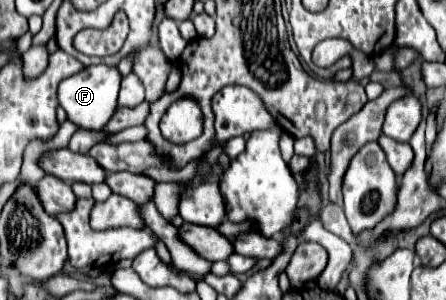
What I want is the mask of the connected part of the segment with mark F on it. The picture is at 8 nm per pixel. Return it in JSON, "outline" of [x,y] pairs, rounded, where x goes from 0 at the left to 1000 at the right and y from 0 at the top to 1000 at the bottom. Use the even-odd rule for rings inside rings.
{"outline":[[[222,213],[222,220],[195,220],[177,247],[164,247],[146,260],[132,280],[132,347],[150,373],[150,393],[173,413],[177,427],[195,433],[226,433],[244,407],[244,387],[262,367],[262,320],[271,287],[271,240],[258,220]]]}

